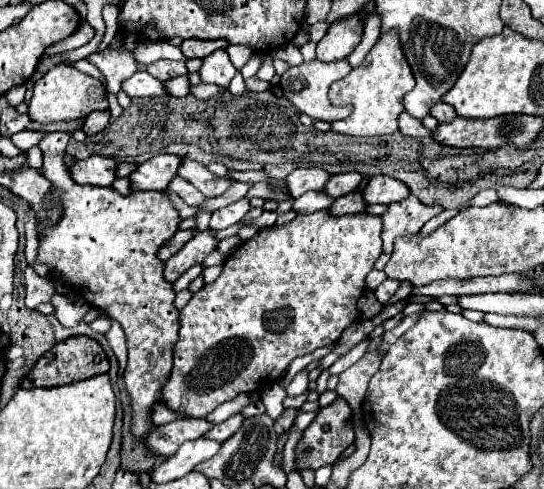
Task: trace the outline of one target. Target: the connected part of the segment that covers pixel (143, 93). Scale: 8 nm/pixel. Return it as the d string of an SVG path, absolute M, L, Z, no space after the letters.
M139 70L135 72L131 78L127 78L121 86L131 98L139 96L139 98L157 98L157 96L169 96L165 84L157 78L153 78L149 72Z

